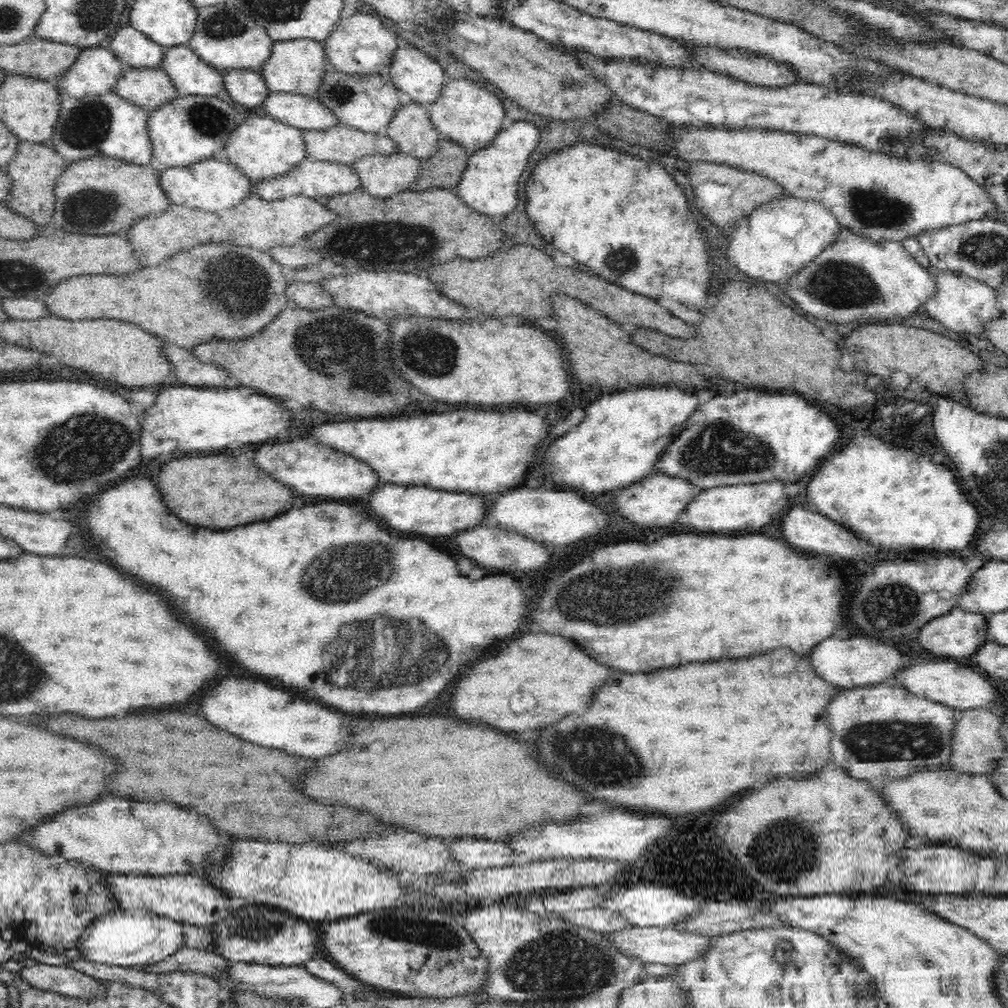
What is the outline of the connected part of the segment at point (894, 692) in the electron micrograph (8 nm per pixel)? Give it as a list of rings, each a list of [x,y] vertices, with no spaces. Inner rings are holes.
[[[895,681],[868,687],[843,689],[829,705],[830,724],[834,726],[834,760],[831,765],[848,770],[852,778],[866,778],[874,786],[884,788],[888,782],[928,771],[946,771],[954,754],[955,731],[962,711],[956,707],[933,702],[898,685]]]

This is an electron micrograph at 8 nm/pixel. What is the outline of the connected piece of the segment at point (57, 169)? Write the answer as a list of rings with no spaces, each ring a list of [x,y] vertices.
[[[18,141],[14,156],[4,166],[5,173],[11,180],[9,195],[4,200],[5,205],[20,216],[30,219],[36,226],[51,224],[55,209],[53,186],[67,165],[48,143]]]

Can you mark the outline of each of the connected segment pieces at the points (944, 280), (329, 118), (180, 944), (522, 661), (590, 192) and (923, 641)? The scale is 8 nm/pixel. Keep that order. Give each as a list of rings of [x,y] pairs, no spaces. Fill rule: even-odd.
[[[930,269],[931,277],[934,279],[935,292],[926,302],[922,303],[924,310],[929,316],[944,324],[948,330],[959,334],[974,334],[981,336],[981,326],[998,316],[999,310],[996,306],[995,290],[987,286],[985,282],[970,277],[962,271],[939,271]]]
[[[269,91],[261,104],[266,114],[275,121],[302,131],[322,130],[334,126],[337,118],[318,99],[308,95]]]
[[[144,909],[116,910],[102,914],[87,926],[78,950],[91,961],[114,966],[137,967],[165,961],[186,947],[185,923]]]
[[[528,634],[510,642],[496,656],[478,662],[466,672],[452,692],[456,716],[486,722],[502,730],[532,730],[560,722],[568,714],[586,714],[594,696],[612,678],[614,670],[588,656],[576,642],[560,634]],[[516,694],[532,694],[536,706],[528,712],[514,712],[510,700]]]
[[[580,142],[554,150],[534,166],[532,176],[525,182],[526,216],[556,250],[572,256],[578,264],[586,264],[612,284],[650,298],[670,296],[678,302],[702,308],[706,306],[704,300],[710,278],[710,264],[704,252],[706,244],[698,232],[698,224],[690,220],[690,208],[680,186],[676,186],[662,166],[642,158],[642,155],[619,151],[606,142]]]
[[[957,607],[950,610],[948,614],[944,614],[940,618],[934,618],[932,622],[924,625],[918,631],[918,638],[916,639],[930,656],[938,654],[938,656],[944,656],[943,659],[945,660],[960,658],[961,661],[967,661],[972,654],[976,654],[982,646],[992,640],[990,634],[988,634],[988,614],[975,613]]]

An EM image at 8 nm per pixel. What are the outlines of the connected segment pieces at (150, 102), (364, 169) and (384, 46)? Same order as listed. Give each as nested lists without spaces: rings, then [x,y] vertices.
[[[159,67],[124,68],[114,83],[114,90],[148,113],[176,97],[170,77]]]
[[[394,152],[366,155],[350,165],[358,175],[359,188],[379,198],[408,189],[417,177],[419,164],[414,155]]]
[[[355,13],[350,18],[340,18],[328,38],[322,40],[325,62],[334,71],[362,74],[386,74],[394,50],[397,36],[390,30],[382,17]]]

